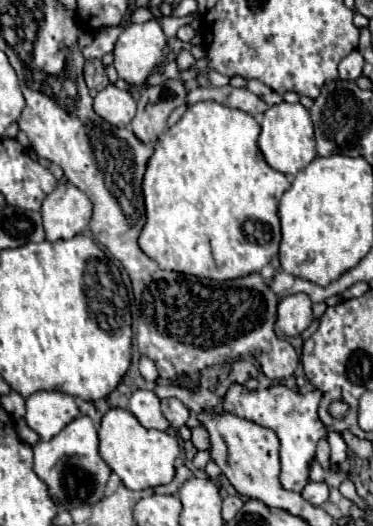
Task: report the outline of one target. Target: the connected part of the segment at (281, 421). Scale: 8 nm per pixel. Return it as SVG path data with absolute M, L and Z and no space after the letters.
M283 384L271 386L267 390L247 390L245 386L231 386L225 394L223 408L229 414L239 418L247 418L255 424L271 428L281 442L281 484L287 490L303 492L307 478L307 466L315 456L315 446L321 438L325 438L325 426L317 416L317 406L321 400L321 392L313 390L307 394L299 394Z

